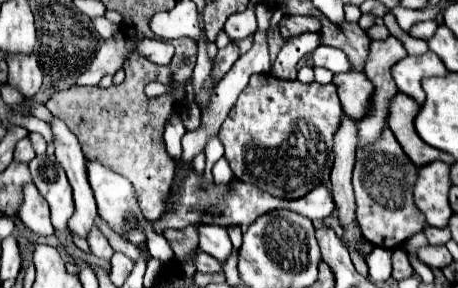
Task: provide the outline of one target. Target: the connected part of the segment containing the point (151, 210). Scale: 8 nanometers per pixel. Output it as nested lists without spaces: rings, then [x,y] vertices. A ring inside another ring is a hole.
[[[183,37],[183,39],[173,39],[173,47],[175,47],[175,57],[173,57],[173,63],[169,63],[169,65],[165,65],[165,67],[159,67],[159,65],[155,65],[155,63],[149,63],[149,61],[147,61],[147,59],[143,59],[143,56],[139,56],[139,54],[133,53],[133,55],[131,55],[131,57],[129,57],[129,59],[127,59],[127,61],[125,61],[125,63],[124,63],[123,68],[125,71],[126,78],[121,85],[112,86],[107,89],[101,89],[98,86],[74,85],[66,91],[61,91],[59,93],[55,93],[49,99],[49,101],[47,101],[47,103],[45,103],[45,105],[47,105],[47,109],[49,109],[49,111],[51,111],[51,113],[53,113],[53,115],[55,115],[55,117],[59,117],[59,119],[61,119],[61,121],[65,121],[65,125],[67,125],[67,127],[69,127],[69,129],[71,129],[71,131],[73,131],[73,133],[75,133],[75,135],[77,135],[77,139],[79,139],[79,143],[81,143],[81,149],[83,149],[83,153],[85,153],[85,157],[87,157],[87,159],[89,159],[89,161],[93,161],[93,159],[97,159],[97,161],[101,161],[101,163],[103,163],[103,165],[105,165],[105,167],[107,167],[107,169],[111,169],[111,171],[115,171],[115,173],[119,173],[119,175],[123,175],[123,177],[125,177],[125,179],[129,179],[129,181],[131,181],[131,185],[133,185],[133,187],[135,187],[135,195],[137,195],[137,201],[139,201],[139,207],[141,207],[141,213],[143,213],[143,217],[145,217],[145,219],[147,219],[147,221],[155,221],[155,219],[159,219],[159,217],[161,217],[161,213],[163,213],[163,197],[167,197],[167,193],[169,193],[169,189],[171,189],[171,183],[173,183],[173,177],[175,177],[175,161],[173,161],[173,159],[171,159],[171,157],[169,157],[169,155],[167,155],[165,143],[163,143],[163,131],[165,131],[165,123],[167,123],[167,121],[169,121],[169,119],[171,119],[171,115],[173,115],[173,113],[175,113],[175,103],[177,103],[177,101],[175,101],[175,97],[173,97],[173,93],[171,93],[171,91],[173,91],[173,89],[177,89],[177,87],[179,87],[179,85],[183,85],[183,83],[187,83],[187,81],[189,81],[189,79],[191,79],[191,73],[193,73],[193,67],[195,67],[195,63],[193,63],[193,55],[195,55],[195,59],[197,59],[197,41],[193,41],[193,39],[187,39],[187,37]],[[151,81],[159,81],[159,83],[163,83],[163,85],[169,85],[169,87],[171,87],[171,91],[169,91],[169,93],[165,93],[165,95],[161,95],[161,97],[155,97],[155,99],[151,99],[151,97],[147,97],[147,95],[145,95],[145,85],[147,85],[147,83],[151,83]],[[91,111],[95,111],[95,113],[97,113],[97,115],[95,115],[95,117],[91,117],[91,115],[89,115],[89,113],[91,113]]]

